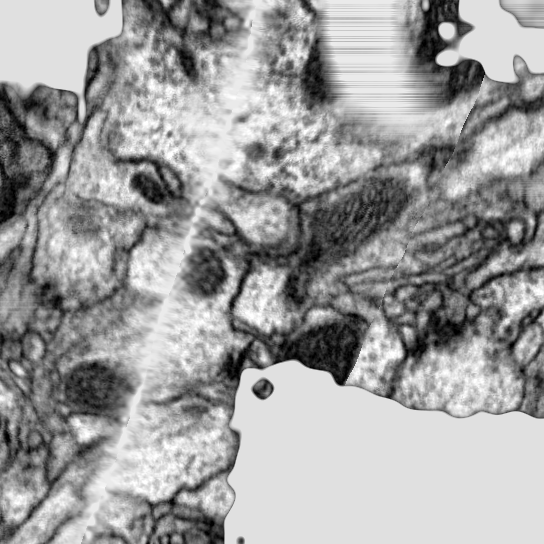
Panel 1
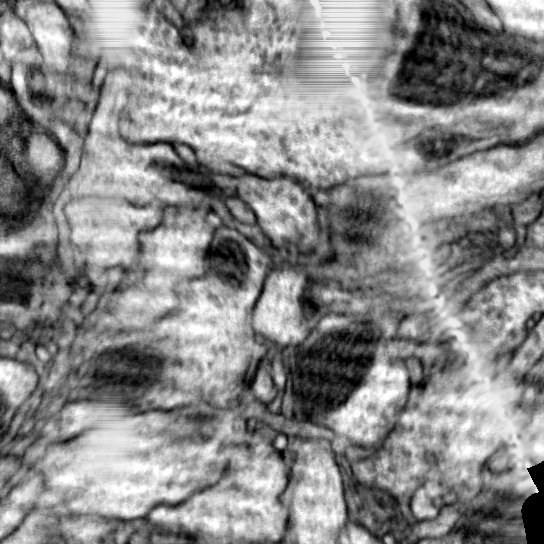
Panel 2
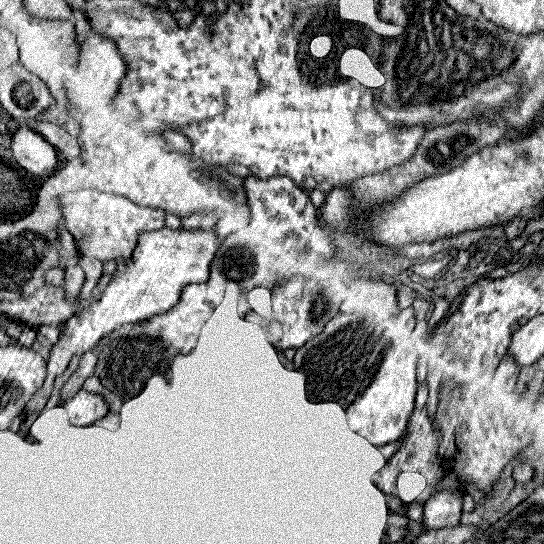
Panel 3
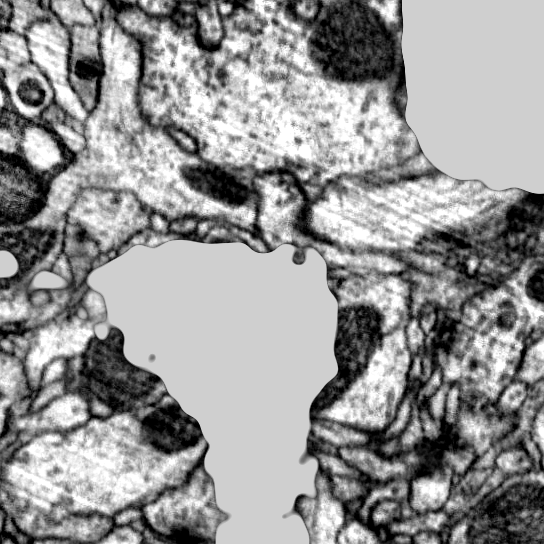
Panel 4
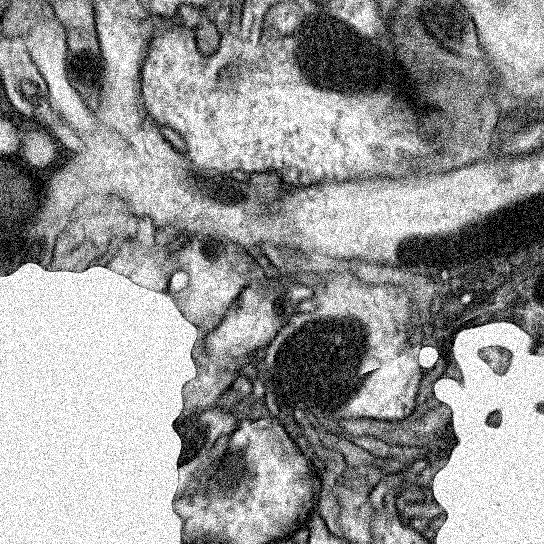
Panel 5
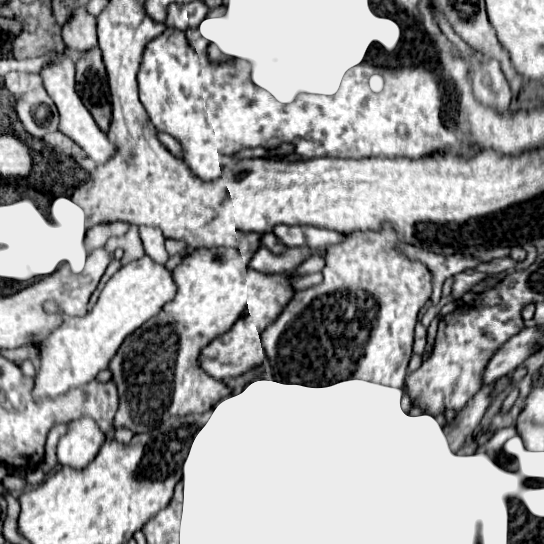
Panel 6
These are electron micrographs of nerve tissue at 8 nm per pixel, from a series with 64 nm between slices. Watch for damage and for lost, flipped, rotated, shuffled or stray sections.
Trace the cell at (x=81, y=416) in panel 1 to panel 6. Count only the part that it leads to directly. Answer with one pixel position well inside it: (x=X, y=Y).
(x=84, y=440)

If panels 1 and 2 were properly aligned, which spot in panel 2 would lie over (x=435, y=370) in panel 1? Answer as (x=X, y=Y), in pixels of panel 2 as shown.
(x=440, y=400)

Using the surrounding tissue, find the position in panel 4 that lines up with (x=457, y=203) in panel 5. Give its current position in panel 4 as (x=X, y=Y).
(x=477, y=189)

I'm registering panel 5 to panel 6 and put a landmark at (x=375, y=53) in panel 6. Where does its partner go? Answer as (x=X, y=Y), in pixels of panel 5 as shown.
(x=338, y=80)

